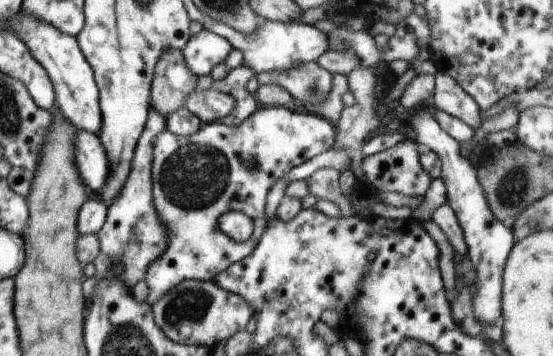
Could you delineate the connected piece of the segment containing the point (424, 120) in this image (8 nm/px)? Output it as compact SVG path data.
M425 109L411 117L411 123L407 123L409 129L413 129L415 139L419 141L421 149L437 153L441 161L441 181L447 189L447 205L451 205L453 213L457 215L457 221L461 225L465 243L467 243L467 257L473 263L475 269L475 281L473 281L473 317L481 327L499 325L501 321L501 291L503 291L503 269L505 261L509 257L509 251L517 243L513 237L511 225L499 223L485 199L485 193L477 179L477 169L469 159L461 157L461 145L455 141L439 123L435 121L431 109Z

